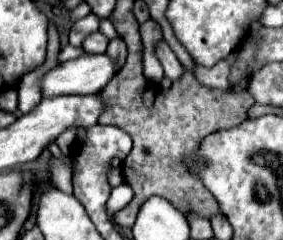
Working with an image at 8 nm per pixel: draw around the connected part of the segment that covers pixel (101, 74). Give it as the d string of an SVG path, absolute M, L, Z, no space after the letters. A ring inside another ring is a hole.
M85 54L49 70L39 84L41 96L53 98L61 94L97 94L113 74L115 66L107 54Z

